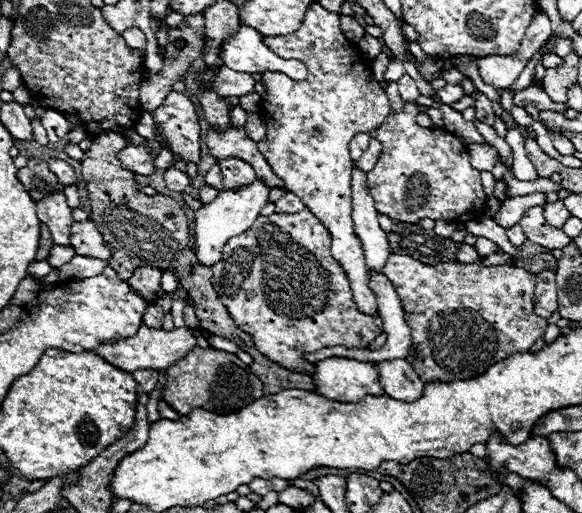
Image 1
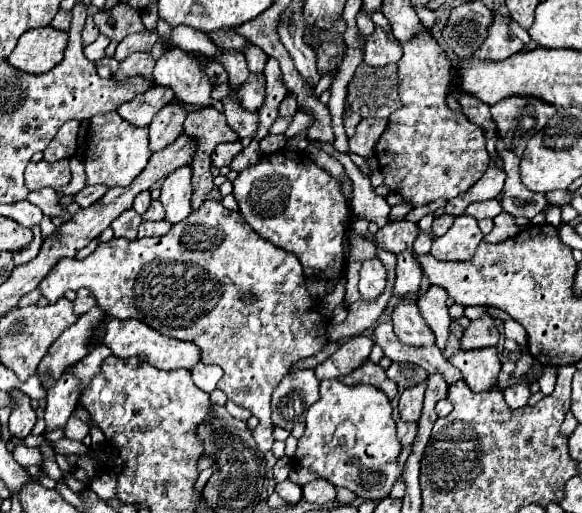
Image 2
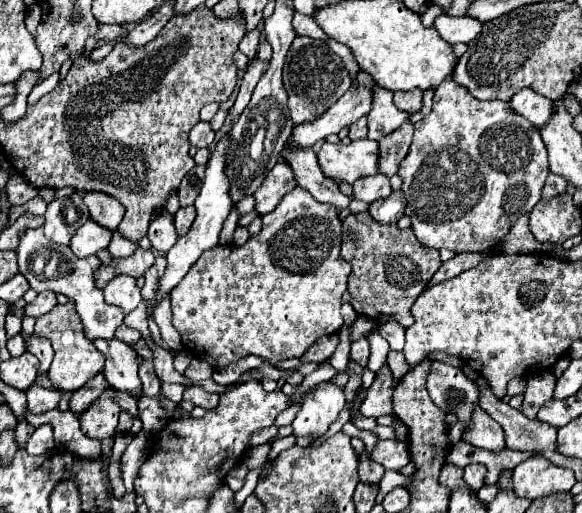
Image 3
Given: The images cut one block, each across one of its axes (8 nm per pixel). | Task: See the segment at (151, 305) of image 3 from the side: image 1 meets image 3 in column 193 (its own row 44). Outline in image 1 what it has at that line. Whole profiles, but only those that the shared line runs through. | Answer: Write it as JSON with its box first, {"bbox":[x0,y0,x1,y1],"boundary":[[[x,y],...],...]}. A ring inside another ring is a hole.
{"bbox":[222,26,306,80],"boundary":[[[242,26],[234,38],[226,40],[222,52],[224,64],[236,72],[262,74],[262,70],[268,70],[286,74],[292,80],[306,78],[306,66],[300,60],[280,58],[268,50],[268,46],[264,46],[264,36],[248,26]]]}

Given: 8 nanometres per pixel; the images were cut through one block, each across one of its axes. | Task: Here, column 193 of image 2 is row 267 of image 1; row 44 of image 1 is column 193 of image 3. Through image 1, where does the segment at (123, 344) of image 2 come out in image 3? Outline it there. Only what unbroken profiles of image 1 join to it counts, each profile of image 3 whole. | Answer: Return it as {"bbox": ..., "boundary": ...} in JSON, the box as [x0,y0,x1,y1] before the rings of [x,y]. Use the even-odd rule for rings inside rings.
{"bbox":[170,186,350,368],"boundary":[[[296,186],[290,194],[286,194],[280,204],[276,206],[274,212],[266,214],[264,216],[264,224],[262,224],[262,232],[256,234],[256,236],[250,236],[248,242],[244,246],[234,246],[234,244],[228,244],[228,246],[216,246],[216,248],[210,248],[206,250],[200,260],[190,268],[190,272],[184,276],[184,280],[172,290],[170,294],[170,306],[172,306],[172,324],[174,328],[180,332],[182,336],[182,344],[184,348],[208,362],[210,366],[214,368],[224,368],[232,362],[238,362],[240,358],[246,358],[250,354],[254,356],[260,356],[260,358],[266,358],[270,364],[278,364],[280,360],[290,360],[290,358],[300,358],[316,340],[320,340],[322,336],[330,336],[330,334],[336,334],[340,330],[340,326],[344,324],[342,316],[340,316],[340,306],[342,306],[342,294],[346,292],[346,280],[348,280],[348,274],[350,274],[350,264],[346,260],[342,260],[340,256],[340,228],[342,228],[342,222],[338,218],[338,212],[336,208],[328,206],[328,204],[320,204],[318,200],[312,198],[312,194],[304,192],[304,188]],[[284,268],[316,268],[314,272],[310,274],[292,274]]]}

